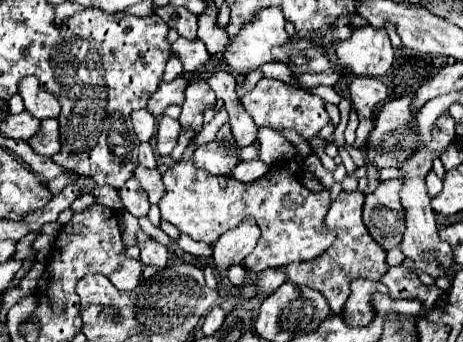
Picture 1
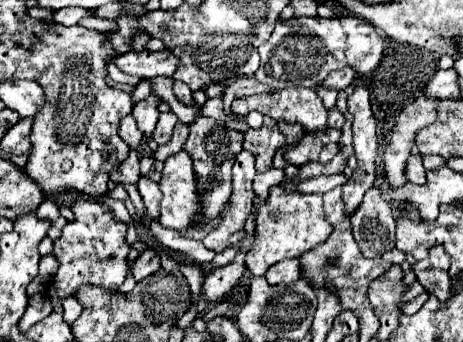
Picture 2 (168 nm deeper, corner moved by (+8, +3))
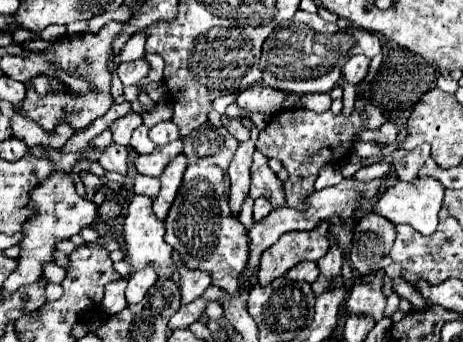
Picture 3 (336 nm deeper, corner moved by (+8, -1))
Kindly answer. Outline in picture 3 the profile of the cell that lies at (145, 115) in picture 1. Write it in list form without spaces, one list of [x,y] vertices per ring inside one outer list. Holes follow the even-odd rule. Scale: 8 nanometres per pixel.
[[[128,112],[126,116],[118,118],[114,124],[112,124],[112,134],[114,134],[114,142],[116,144],[122,144],[122,146],[128,146],[130,144],[130,136],[132,132],[142,124],[142,116],[136,114],[136,112]]]

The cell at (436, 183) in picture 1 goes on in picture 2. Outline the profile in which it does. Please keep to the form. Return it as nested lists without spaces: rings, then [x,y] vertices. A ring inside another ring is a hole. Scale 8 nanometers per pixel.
[[[410,156],[408,158],[406,178],[412,184],[426,184],[426,170],[422,166],[422,156]]]

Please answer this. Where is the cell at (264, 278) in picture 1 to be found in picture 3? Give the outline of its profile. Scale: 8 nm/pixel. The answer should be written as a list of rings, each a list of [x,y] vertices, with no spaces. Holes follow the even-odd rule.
[[[300,262],[296,264],[294,268],[290,268],[286,274],[284,274],[286,280],[292,280],[292,282],[314,282],[318,278],[318,266],[316,262]]]

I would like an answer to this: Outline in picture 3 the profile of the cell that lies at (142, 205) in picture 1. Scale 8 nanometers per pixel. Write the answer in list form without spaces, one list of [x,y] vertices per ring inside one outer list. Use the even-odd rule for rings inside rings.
[[[112,144],[100,156],[100,164],[104,170],[126,174],[128,172],[128,148],[120,146],[120,144]]]

